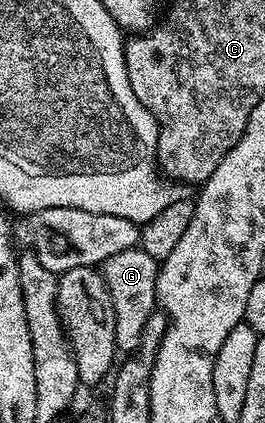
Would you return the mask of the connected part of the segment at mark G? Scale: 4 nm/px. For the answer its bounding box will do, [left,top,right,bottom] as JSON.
[100,246,158,354]

